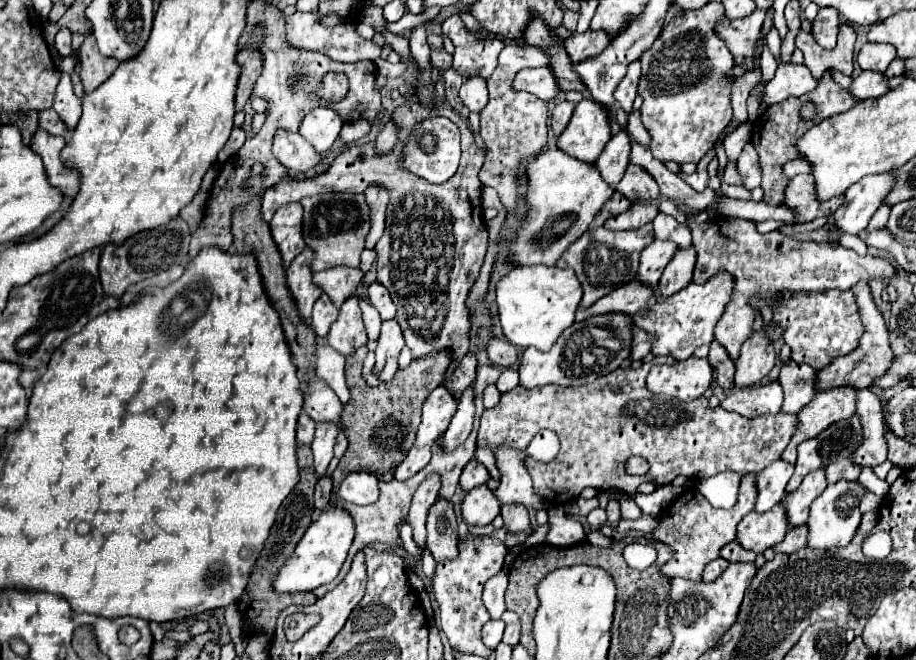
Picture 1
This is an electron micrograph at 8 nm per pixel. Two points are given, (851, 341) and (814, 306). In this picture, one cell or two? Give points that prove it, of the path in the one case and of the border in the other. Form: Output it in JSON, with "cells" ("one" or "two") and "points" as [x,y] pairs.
{"cells":"one","points":[[838,311]]}

